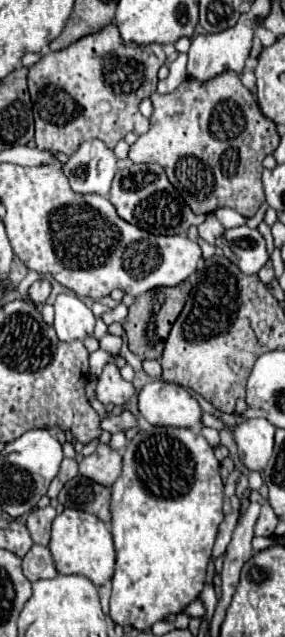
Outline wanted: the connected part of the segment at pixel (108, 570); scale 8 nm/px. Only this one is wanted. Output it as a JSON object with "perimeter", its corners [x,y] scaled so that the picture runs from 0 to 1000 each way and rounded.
{"perimeter":[[[225,799],[211,808],[196,808],[182,821],[182,846],[175,846],[175,865],[196,881],[196,893],[225,903],[295,903],[330,918],[365,918],[393,909],[400,900],[400,852],[386,830],[365,818],[351,818],[337,808],[316,808],[281,799]]]}

